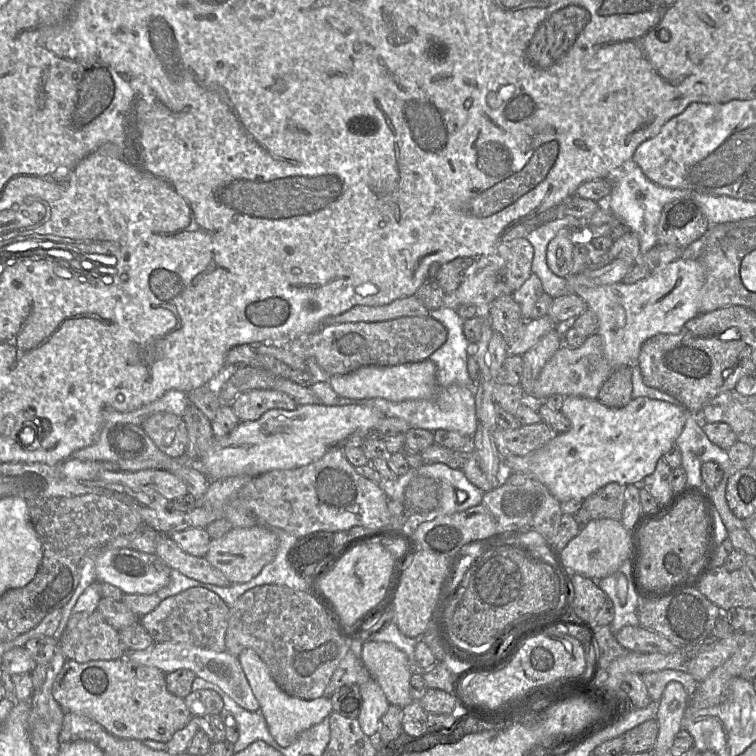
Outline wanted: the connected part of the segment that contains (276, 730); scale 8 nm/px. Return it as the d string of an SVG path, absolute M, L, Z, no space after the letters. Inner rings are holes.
M244 649L238 659L259 703L268 731L280 746L290 746L303 731L322 722L333 711L329 698L322 696L314 700L303 700L290 696L281 690L273 680L266 664L254 650Z

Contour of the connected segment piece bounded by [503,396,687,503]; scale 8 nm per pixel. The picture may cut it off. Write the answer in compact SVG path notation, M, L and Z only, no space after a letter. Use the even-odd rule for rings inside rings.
M566 396L561 411L571 423L569 431L556 435L525 456L503 457L504 473L521 473L537 479L560 503L570 499L584 501L611 482L621 485L643 483L644 478L654 472L657 461L675 444L687 419L683 406L648 397L633 398L623 408L610 408L598 399Z

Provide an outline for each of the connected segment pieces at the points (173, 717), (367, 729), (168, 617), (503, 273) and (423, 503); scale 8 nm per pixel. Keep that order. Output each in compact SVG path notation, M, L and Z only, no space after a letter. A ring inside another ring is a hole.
M121 657L115 660L95 660L95 661L89 661L86 663L79 663L74 660L67 660L54 681L52 693L53 693L54 699L61 705L64 711L69 711L78 715L86 716L96 721L108 733L112 734L117 738L135 739L139 741L150 739L154 741L167 743L172 738L173 734L176 731L184 728L188 724L192 715L189 712L184 699L177 697L168 691L166 687L165 676L166 676L165 673L163 673L161 670L155 667L145 666L145 665L133 662L125 657Z
M370 678L359 685L362 707L357 717L359 725L369 738L379 730L379 721L389 707L389 702L378 683Z
M189 588L168 597L151 612L140 618L154 643L183 642L216 652L226 651L225 635L230 608L214 592L205 588Z
M526 238L511 241L499 241L487 254L475 259L474 265L463 279L458 289L449 297L449 303L474 305L479 314L488 316L488 309L494 299L500 295L512 295L532 274L531 265L534 248Z
M424 463L418 468L410 468L406 474L399 476L392 483L385 483L384 490L388 499L401 503L409 512L409 527L477 506L481 504L484 496L484 491L473 485L461 469L452 469L443 463Z

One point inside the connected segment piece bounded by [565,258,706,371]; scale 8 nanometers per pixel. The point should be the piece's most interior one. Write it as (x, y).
(629, 314)

